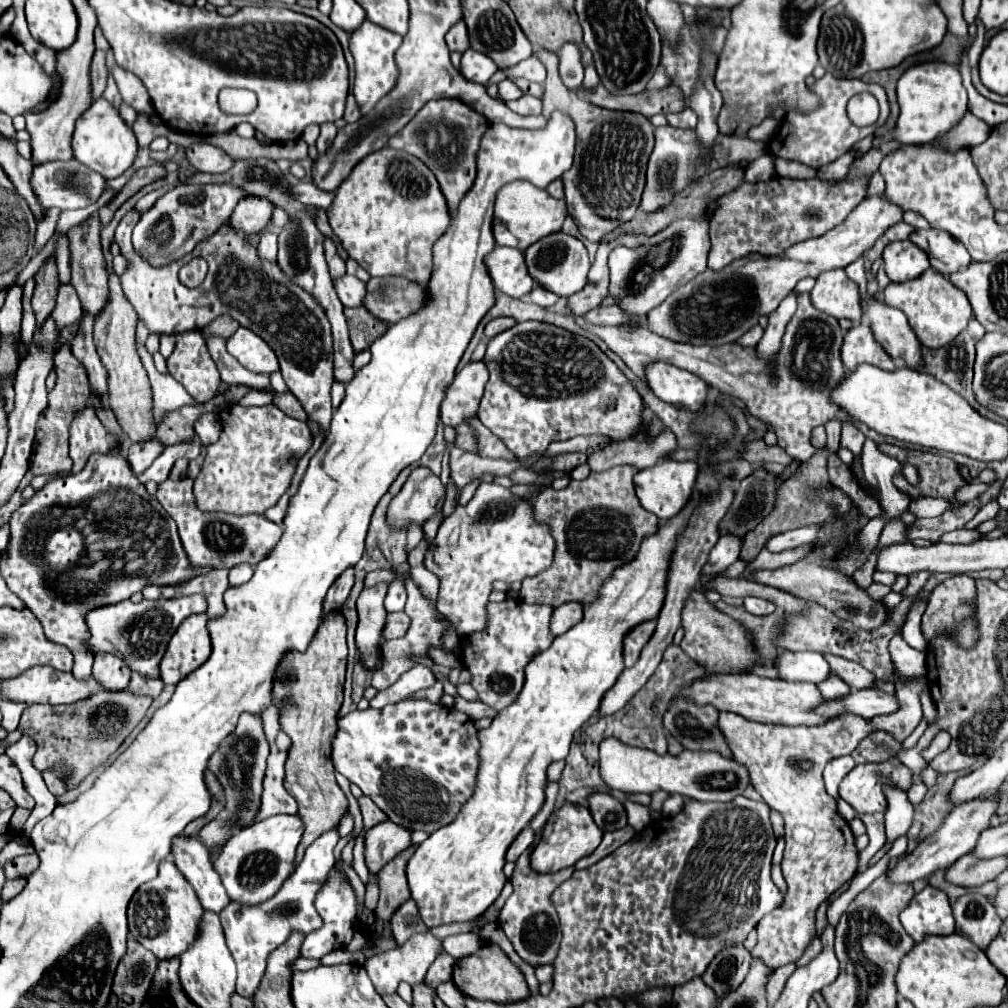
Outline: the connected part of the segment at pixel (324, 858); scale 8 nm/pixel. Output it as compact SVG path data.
M328 830L324 832L318 840L314 840L298 864L296 872L284 882L284 886L274 894L274 898L268 898L266 902L258 906L246 906L240 902L230 902L222 912L222 928L224 936L228 942L228 948L236 960L238 966L238 982L236 982L236 992L244 998L252 998L254 990L258 988L264 970L266 970L266 960L272 950L276 950L280 944L284 944L290 934L300 932L300 934L310 934L318 928L322 928L322 916L314 908L314 896L318 892L318 886L326 882L326 874L330 872L330 866L336 864L334 858L334 846L338 842L338 830Z

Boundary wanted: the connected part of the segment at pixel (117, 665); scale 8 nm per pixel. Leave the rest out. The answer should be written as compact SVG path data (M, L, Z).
M98 654L94 658L94 680L110 692L122 692L130 684L130 670L116 654Z

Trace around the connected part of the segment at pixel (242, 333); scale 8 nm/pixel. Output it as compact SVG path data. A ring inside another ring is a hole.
M238 328L228 340L228 352L250 372L276 372L278 370L278 358L274 350L252 330Z

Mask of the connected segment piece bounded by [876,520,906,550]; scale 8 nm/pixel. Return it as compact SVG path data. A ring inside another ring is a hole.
M892 520L890 524L886 524L886 528L882 530L882 536L880 536L880 542L876 546L878 548L884 548L884 546L890 546L890 544L896 544L896 542L904 542L906 540L906 530L904 530L904 522L902 520Z

